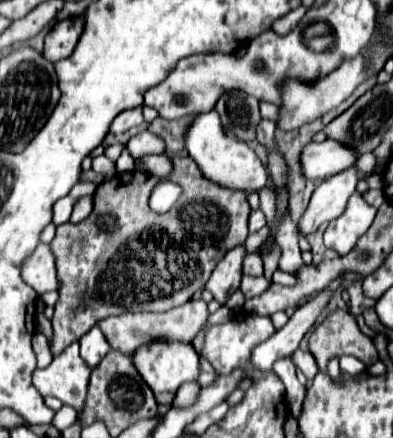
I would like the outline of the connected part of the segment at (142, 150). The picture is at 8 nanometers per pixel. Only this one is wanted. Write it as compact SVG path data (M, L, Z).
M145 130L145 132L137 134L137 136L133 136L129 140L127 148L129 148L133 158L141 158L145 154L163 154L165 152L165 142L163 142L161 136Z

